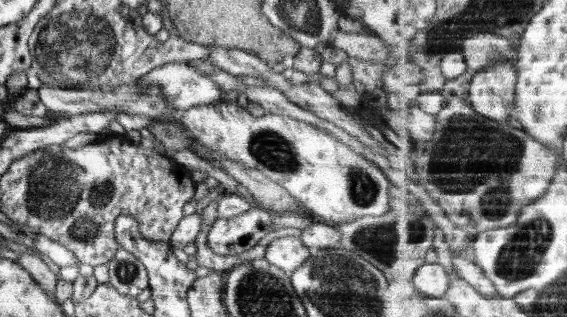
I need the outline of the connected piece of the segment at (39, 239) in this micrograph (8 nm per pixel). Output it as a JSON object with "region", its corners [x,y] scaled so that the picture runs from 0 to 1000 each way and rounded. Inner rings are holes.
{"region":[[[67,738],[58,748],[63,785],[83,804],[106,845],[108,880],[127,890],[139,886],[138,833],[143,826],[125,789],[106,767],[92,763],[92,754],[78,741]],[[131,814],[134,814],[134,858],[131,858]]]}

